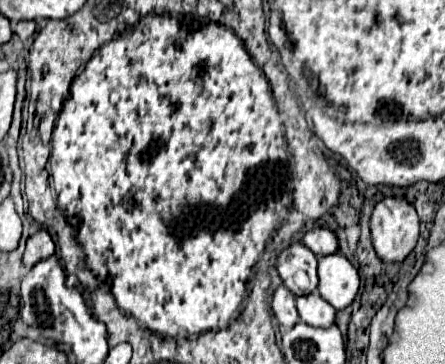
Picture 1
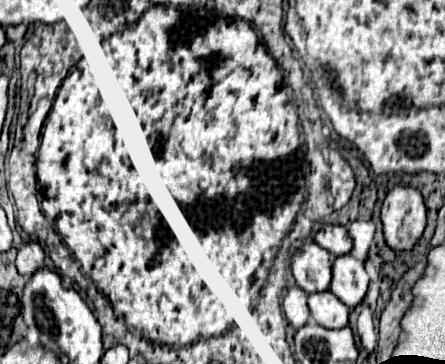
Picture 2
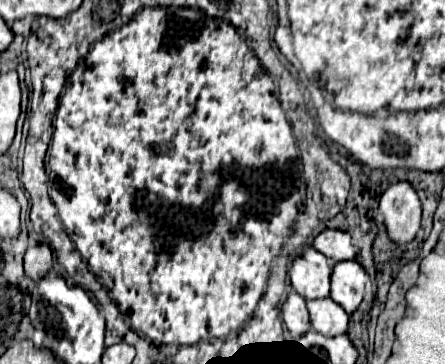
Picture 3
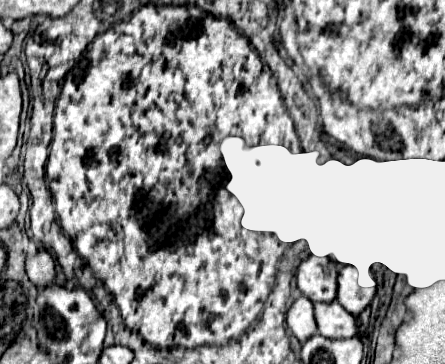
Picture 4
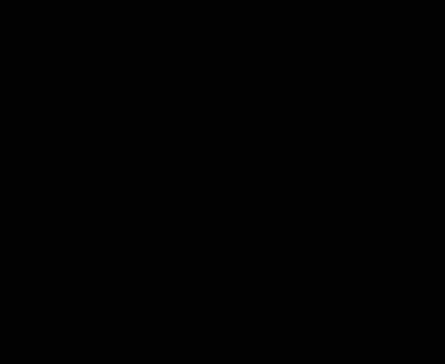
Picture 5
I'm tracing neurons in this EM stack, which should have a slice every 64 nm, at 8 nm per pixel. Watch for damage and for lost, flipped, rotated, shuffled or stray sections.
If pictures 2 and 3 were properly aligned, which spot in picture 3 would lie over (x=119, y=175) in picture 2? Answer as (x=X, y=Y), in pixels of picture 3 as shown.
(x=128, y=170)

